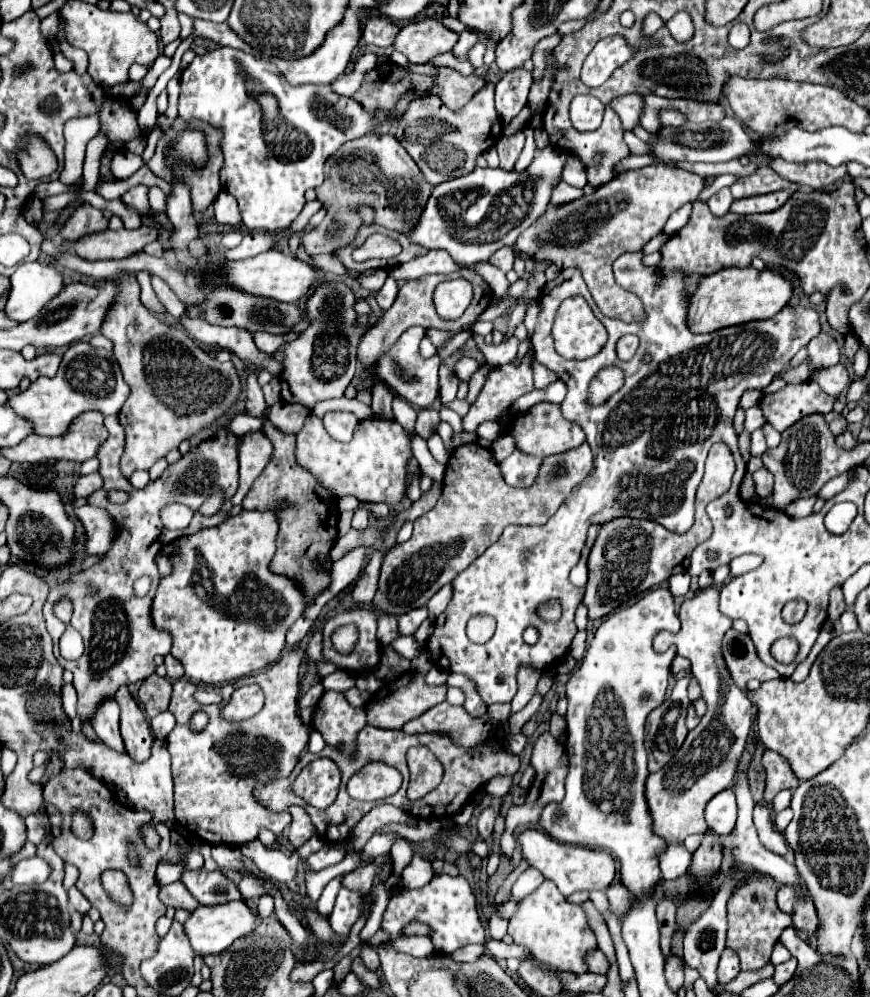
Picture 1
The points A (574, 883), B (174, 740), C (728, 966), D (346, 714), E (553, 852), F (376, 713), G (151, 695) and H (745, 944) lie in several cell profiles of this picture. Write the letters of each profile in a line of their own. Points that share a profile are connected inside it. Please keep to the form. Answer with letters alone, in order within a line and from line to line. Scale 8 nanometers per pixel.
A E
B
C
D
F
G
H

